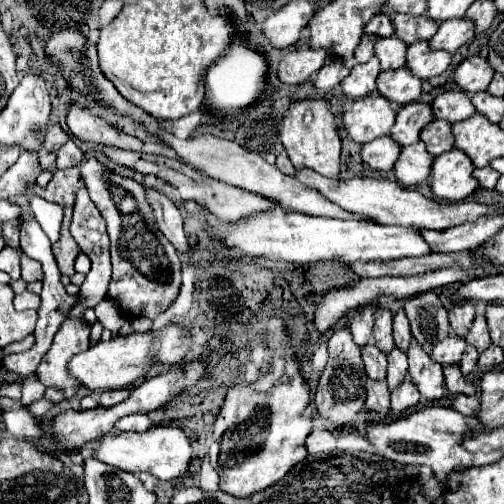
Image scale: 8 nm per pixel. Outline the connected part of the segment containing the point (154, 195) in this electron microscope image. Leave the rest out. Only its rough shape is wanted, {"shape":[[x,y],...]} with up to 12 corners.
{"shape":[[146,188],[158,230],[186,254],[180,208],[158,190]]}

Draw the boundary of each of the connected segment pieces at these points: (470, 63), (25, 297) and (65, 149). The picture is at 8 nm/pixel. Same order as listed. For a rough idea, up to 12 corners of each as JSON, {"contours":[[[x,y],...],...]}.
{"contours":[[[488,58],[460,62],[454,82],[462,90],[486,90],[494,68]],[[28,290],[14,298],[18,310],[38,310],[42,304],[38,294]],[[72,140],[58,150],[56,168],[76,166],[84,158]]]}

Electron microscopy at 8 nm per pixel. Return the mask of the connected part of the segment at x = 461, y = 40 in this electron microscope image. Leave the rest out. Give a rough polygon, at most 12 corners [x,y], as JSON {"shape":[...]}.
{"shape":[[468,18],[440,22],[430,40],[436,50],[456,52],[476,34]]}

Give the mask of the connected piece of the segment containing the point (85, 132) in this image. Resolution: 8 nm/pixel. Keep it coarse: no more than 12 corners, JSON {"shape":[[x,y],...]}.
{"shape":[[72,106],[66,122],[88,146],[140,152],[142,140],[116,130],[88,108]]}

